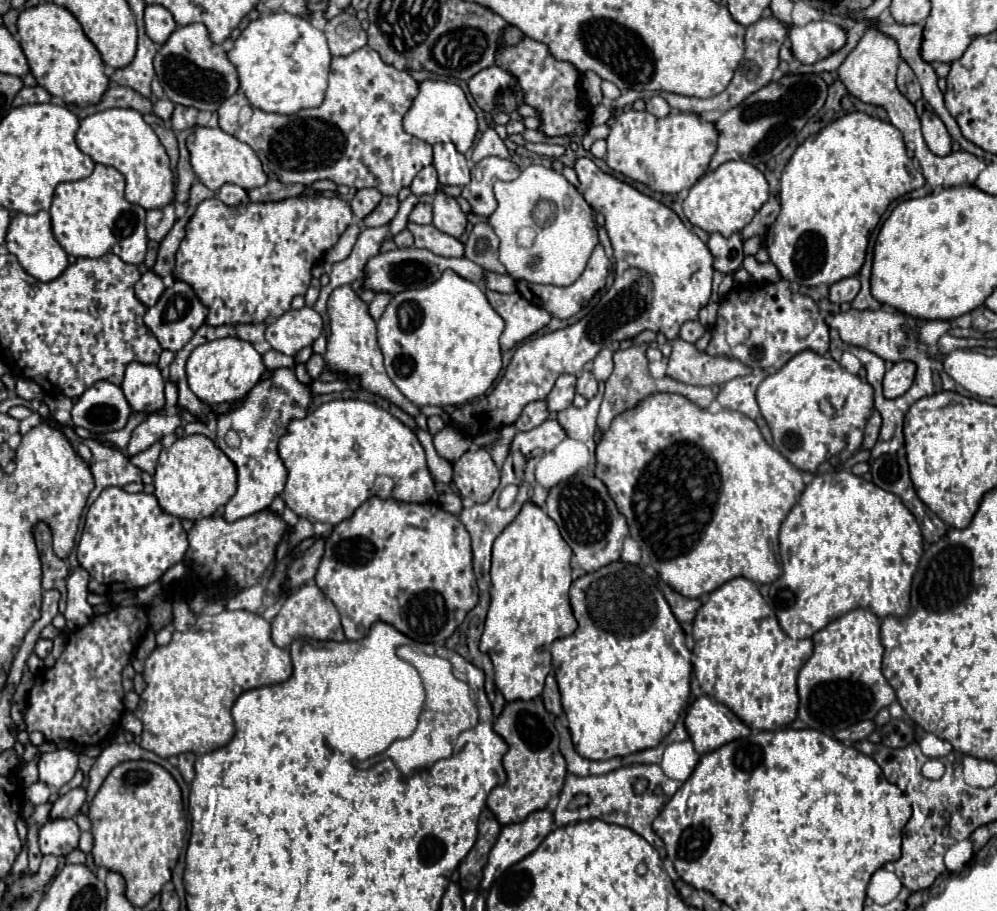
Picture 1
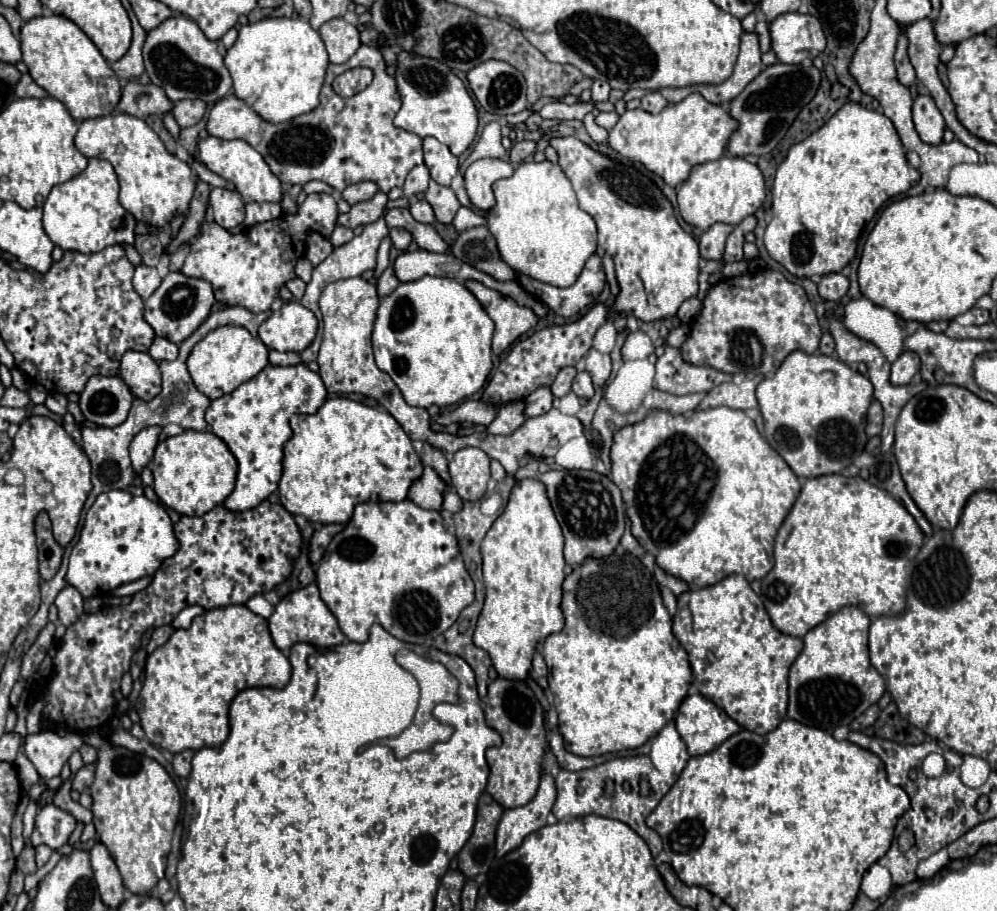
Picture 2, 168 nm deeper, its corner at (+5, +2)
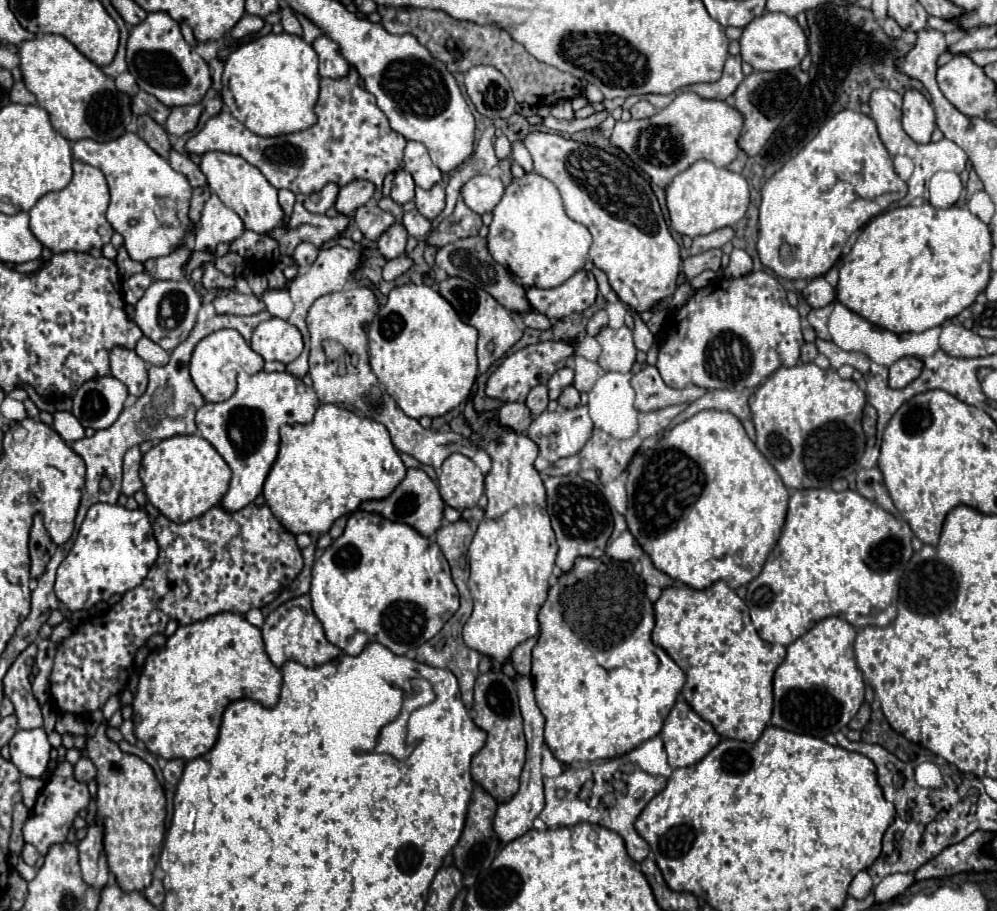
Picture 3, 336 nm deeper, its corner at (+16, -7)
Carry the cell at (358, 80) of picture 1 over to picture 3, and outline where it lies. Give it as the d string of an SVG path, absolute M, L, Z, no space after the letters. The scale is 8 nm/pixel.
M350 69L350 75L344 79L322 79L314 111L318 115L316 125L280 137L254 135L228 111L222 111L188 139L184 153L204 155L208 151L222 151L238 155L258 167L270 185L276 189L288 189L294 195L316 193L330 181L344 187L354 179L372 181L380 189L386 173L404 167L402 155L406 139L390 129L388 119L378 109L372 93L360 85L356 69Z

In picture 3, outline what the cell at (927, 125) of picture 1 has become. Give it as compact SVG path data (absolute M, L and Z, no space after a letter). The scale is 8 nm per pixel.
M908 89L908 93L904 93L902 127L916 143L928 143L936 127L934 109L930 101L916 89Z

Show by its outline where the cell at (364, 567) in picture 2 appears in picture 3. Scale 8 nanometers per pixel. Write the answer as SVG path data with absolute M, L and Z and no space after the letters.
M356 511L356 513L352 513L350 519L348 519L348 523L346 523L346 529L344 529L342 537L338 537L330 547L326 547L326 549L320 553L320 557L316 559L316 563L314 563L314 567L312 567L310 599L312 599L314 615L316 615L316 617L320 619L320 623L324 625L324 633L326 633L326 637L328 637L328 641L330 641L332 645L340 647L340 649L342 649L344 653L348 653L348 655L360 655L362 649L364 649L368 643L372 643L372 641L376 641L376 643L388 647L388 649L390 649L392 653L396 653L396 655L406 655L408 651L418 649L422 643L426 643L428 639L432 639L432 637L444 627L444 623L456 613L456 609L458 609L458 605L460 605L460 603L458 603L458 589L456 589L456 585L454 585L454 581L452 581L452 575L450 575L450 565L448 565L446 557L442 555L440 547L436 545L436 541L422 537L416 529L412 529L412 527L406 525L406 523L392 523L392 521L388 521L388 519L384 519L384 517L376 515L376 513L366 513L366 511Z

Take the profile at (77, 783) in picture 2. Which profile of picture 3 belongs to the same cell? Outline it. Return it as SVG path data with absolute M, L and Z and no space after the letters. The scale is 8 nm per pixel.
M86 755L80 757L80 761L74 765L74 777L78 781L84 781L84 783L88 783L90 779L94 779L96 777L96 767L94 767L92 759L88 759Z

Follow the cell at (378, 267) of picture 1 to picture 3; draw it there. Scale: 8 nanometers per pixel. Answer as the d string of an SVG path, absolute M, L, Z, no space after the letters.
M538 311L522 313L522 319L524 319L526 327L532 327L532 329L540 329L540 331L544 331L544 329L550 329L550 327L552 327L550 319L548 319L548 317L544 317L544 315L542 315L542 313L538 313Z

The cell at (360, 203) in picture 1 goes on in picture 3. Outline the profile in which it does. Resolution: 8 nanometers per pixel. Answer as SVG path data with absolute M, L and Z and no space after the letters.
M356 179L348 185L344 185L338 193L338 199L336 199L336 209L346 215L346 217L354 217L354 211L362 205L368 203L368 199L374 195L374 185L370 181L364 181L364 179Z

